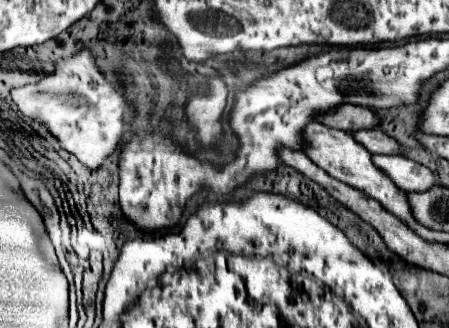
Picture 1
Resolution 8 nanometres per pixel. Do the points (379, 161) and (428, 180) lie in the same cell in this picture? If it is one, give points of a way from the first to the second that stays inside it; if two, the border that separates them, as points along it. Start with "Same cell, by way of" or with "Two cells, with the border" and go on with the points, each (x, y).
Same cell, by way of (423, 180)

